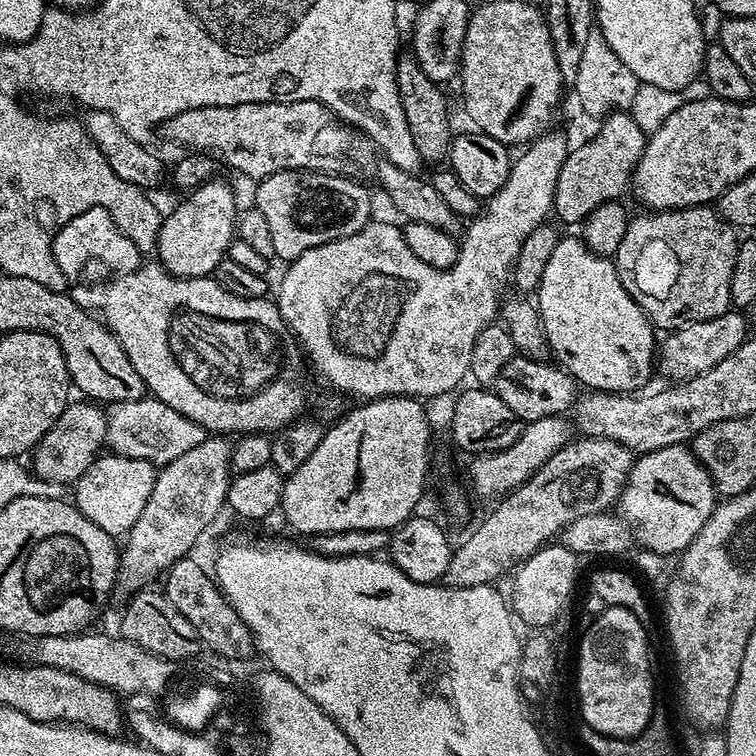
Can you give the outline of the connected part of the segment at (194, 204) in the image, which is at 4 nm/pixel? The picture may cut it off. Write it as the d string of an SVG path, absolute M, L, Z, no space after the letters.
M213 178L206 184L201 184L198 195L192 194L189 200L184 200L172 213L163 217L160 225L160 233L156 239L154 249L159 263L163 264L167 272L174 276L206 276L211 277L216 271L218 262L225 259L229 244L234 239L234 225L238 219L238 207L236 208L236 196L232 193L232 188L228 184L223 184L220 178Z

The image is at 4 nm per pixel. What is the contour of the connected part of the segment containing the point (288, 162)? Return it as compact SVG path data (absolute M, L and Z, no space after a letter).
M312 99L195 108L164 121L163 132L170 143L181 144L184 150L205 153L221 165L229 164L234 171L249 176L252 182L279 172L319 171L320 158L349 147L354 138L345 121L324 103Z

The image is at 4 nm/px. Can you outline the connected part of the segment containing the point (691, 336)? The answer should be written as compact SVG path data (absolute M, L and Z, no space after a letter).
M735 310L723 312L702 322L688 324L684 328L678 328L667 333L668 336L658 344L658 372L669 376L669 381L683 382L691 380L693 376L703 376L705 372L718 366L722 358L734 354L738 346L746 339L744 333L744 320Z

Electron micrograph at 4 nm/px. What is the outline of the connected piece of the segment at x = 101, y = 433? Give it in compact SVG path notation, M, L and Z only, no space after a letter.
M92 402L83 403L69 403L64 413L54 422L52 429L36 444L31 459L33 458L32 464L36 467L33 468L35 475L41 480L58 482L65 486L75 485L79 477L86 474L101 455L108 434L108 417L103 407Z

